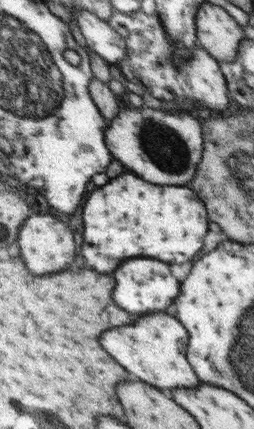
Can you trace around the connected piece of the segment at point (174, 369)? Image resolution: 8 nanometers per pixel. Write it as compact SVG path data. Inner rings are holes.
M168 313L142 315L134 325L106 331L102 335L102 347L106 347L106 351L110 351L110 355L130 373L160 389L193 388L202 383L187 358L189 341L186 326Z

